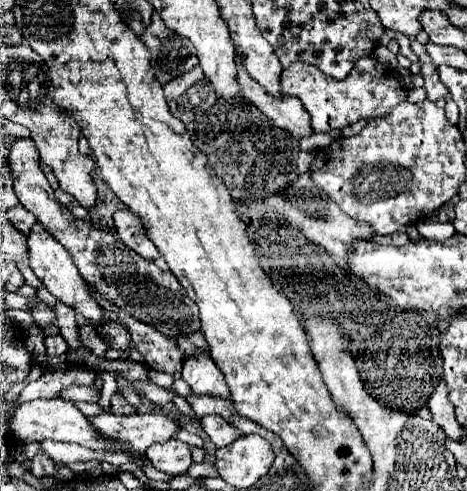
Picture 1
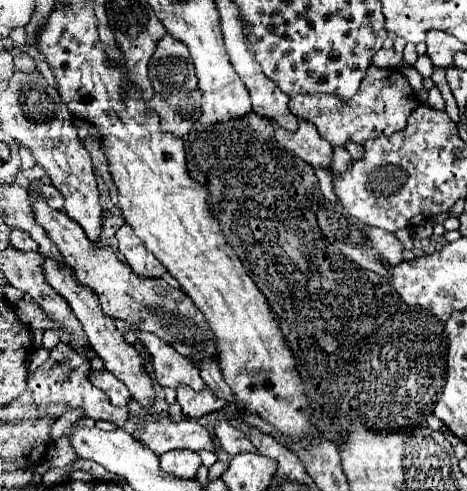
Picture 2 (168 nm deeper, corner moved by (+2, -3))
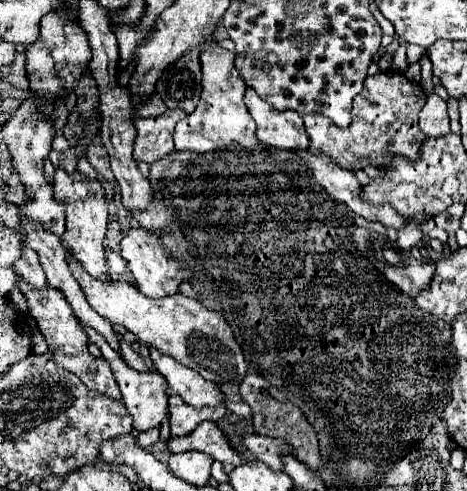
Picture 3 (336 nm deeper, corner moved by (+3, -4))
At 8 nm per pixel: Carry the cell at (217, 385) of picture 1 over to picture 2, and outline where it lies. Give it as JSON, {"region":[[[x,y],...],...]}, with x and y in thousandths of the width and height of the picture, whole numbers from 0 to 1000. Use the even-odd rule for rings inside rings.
{"region":[[[405,786],[379,790],[379,819],[388,823],[396,851],[430,851],[439,843],[473,835],[486,823],[482,815],[465,811],[448,790],[439,790],[435,798],[418,798]]]}

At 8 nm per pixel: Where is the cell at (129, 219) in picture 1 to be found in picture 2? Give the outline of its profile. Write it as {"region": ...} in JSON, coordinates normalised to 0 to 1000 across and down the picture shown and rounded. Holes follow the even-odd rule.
{"region":[[[259,460],[251,468],[255,513],[268,521],[272,538],[285,546],[293,562],[306,566],[340,566],[358,554],[358,546],[310,505],[310,497],[289,481],[281,460]]]}

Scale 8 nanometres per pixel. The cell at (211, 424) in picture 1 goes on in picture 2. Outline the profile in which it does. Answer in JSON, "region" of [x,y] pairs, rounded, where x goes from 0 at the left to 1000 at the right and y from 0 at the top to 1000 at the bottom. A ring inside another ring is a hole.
{"region":[[[469,855],[460,864],[460,888],[465,888],[465,900],[469,908],[490,921],[495,929],[503,929],[507,921],[550,921],[550,912],[537,904],[537,896],[520,884],[520,880],[507,880],[507,872],[499,872],[486,855]]]}

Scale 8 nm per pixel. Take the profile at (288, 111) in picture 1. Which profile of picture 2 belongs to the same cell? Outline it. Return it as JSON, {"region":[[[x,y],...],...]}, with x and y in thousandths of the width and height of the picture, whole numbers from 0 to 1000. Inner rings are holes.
{"region":[[[640,244],[636,269],[602,265],[589,253],[585,253],[585,261],[589,261],[589,281],[593,281],[597,293],[606,293],[615,305],[632,310],[640,322],[649,322],[670,342],[704,346],[713,367],[722,367],[726,354],[717,354],[709,346],[713,297],[700,285],[687,285],[687,277],[679,277],[679,265],[670,261],[670,253],[657,253],[653,244]]]}

